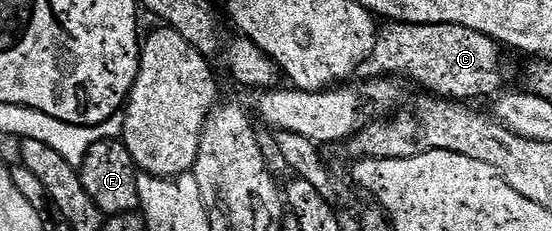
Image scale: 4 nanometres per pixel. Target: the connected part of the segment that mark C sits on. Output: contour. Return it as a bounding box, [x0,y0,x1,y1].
[359,23,505,101]

